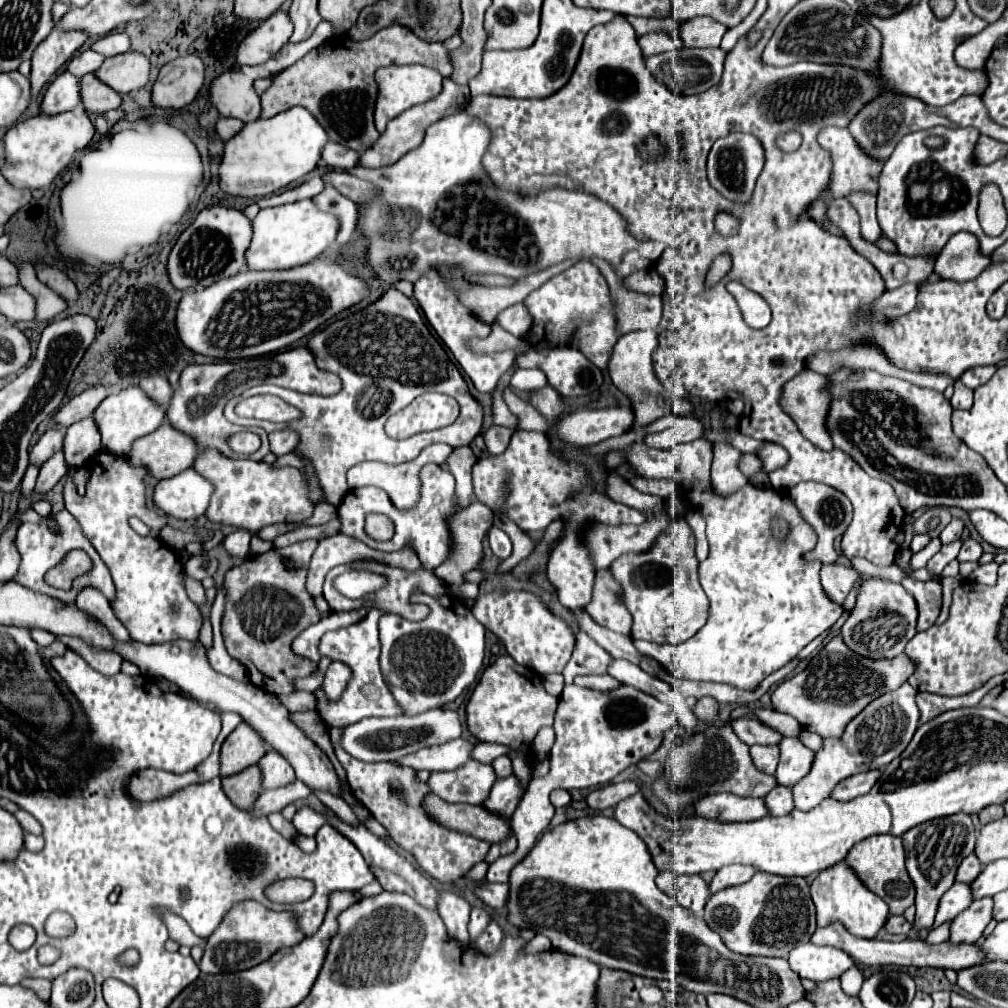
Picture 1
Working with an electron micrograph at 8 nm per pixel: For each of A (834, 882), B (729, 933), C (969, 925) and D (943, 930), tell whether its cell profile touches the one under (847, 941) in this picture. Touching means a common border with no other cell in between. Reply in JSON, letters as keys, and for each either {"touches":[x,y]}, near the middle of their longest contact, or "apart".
{"A":{"touches":[846,929]},"B":{"touches":[813,933]},"C":{"touches":[961,942]},"D":{"touches":[935,944]}}

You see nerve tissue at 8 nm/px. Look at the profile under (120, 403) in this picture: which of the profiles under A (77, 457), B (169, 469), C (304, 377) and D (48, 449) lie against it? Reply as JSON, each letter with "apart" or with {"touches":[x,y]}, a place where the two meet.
{"A":{"touches":[99,431]},"B":{"touches":[143,436]},"C":{"touches":[166,413]},"D":"apart"}

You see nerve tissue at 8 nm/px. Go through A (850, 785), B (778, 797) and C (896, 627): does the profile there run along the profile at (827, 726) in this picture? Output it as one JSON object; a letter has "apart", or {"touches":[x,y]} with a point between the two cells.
{"A":"apart","B":"apart","C":{"touches":[866,656]}}

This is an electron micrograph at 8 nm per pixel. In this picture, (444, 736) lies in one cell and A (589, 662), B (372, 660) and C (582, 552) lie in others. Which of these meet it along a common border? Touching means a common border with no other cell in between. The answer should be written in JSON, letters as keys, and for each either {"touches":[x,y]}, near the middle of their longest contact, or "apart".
{"A":"apart","B":{"touches":[373,716]},"C":"apart"}

